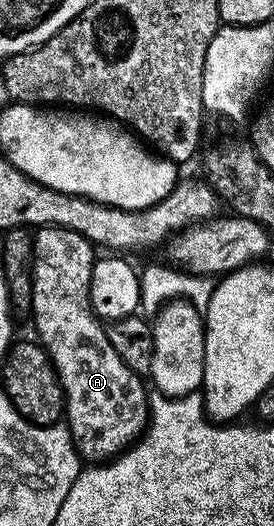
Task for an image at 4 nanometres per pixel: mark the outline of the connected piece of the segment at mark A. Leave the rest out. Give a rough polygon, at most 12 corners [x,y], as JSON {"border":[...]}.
{"border":[[33,236],[36,338],[52,357],[82,460],[100,465],[144,432],[142,376],[105,355],[56,355],[89,306],[95,248]]}

